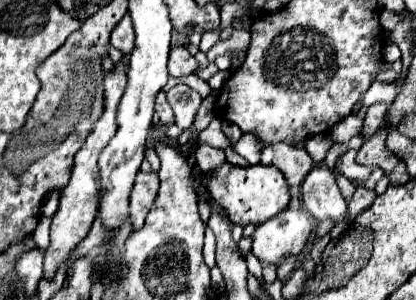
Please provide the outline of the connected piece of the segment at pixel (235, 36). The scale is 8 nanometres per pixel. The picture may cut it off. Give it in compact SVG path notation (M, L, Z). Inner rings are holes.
M232 29L232 35L228 39L220 39L206 55L208 59L216 59L220 55L230 55L232 57L232 69L238 69L242 65L244 53L250 45L250 33L244 29ZM240 53L240 59L238 59Z

